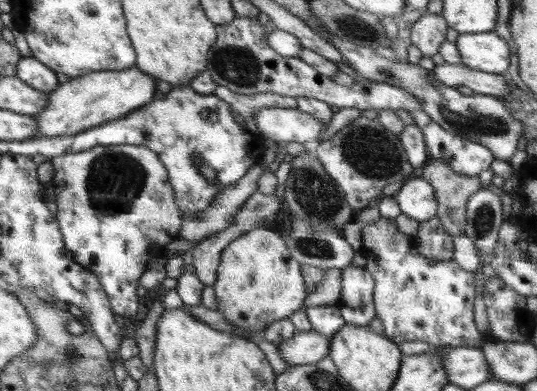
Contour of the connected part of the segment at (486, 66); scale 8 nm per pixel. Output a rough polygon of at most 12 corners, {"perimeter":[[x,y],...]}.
{"perimeter":[[497,32],[459,34],[463,65],[507,72],[511,49]]}

